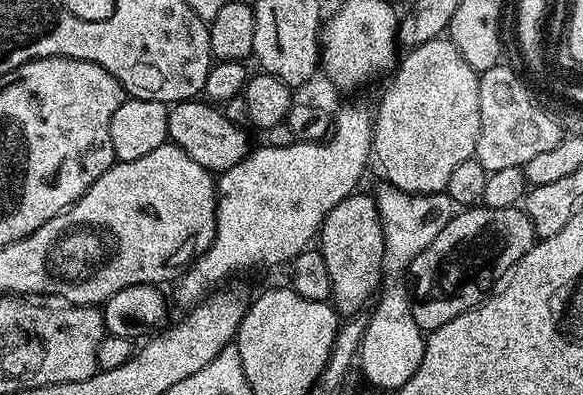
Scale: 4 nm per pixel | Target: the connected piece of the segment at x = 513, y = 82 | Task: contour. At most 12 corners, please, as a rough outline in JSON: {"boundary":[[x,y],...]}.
{"boundary":[[497,66],[478,76],[473,158],[525,168],[563,126]]}

